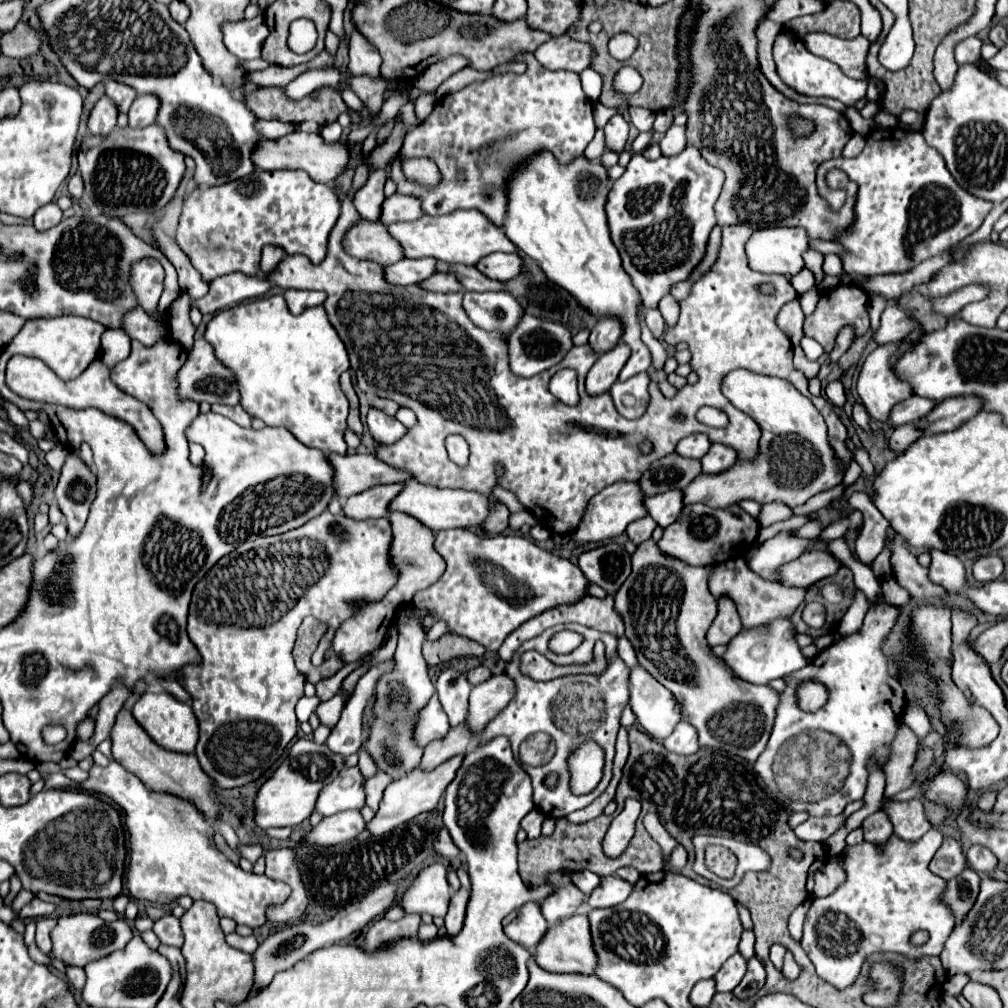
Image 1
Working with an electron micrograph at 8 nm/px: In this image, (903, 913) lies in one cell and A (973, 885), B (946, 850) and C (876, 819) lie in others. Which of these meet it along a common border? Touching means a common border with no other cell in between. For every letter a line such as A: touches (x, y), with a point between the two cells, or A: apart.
A: touches (946, 905)
B: touches (931, 860)
C: touches (879, 844)

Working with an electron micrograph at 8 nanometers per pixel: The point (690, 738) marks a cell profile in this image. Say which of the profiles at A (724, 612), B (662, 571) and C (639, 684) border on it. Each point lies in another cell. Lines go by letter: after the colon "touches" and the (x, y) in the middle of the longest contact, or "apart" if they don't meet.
A: apart
B: touches (695, 730)
C: touches (672, 731)

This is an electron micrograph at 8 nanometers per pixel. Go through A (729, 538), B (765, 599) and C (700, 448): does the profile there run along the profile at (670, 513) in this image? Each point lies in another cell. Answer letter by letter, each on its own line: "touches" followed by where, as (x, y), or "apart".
A: touches (676, 519)
B: apart
C: apart

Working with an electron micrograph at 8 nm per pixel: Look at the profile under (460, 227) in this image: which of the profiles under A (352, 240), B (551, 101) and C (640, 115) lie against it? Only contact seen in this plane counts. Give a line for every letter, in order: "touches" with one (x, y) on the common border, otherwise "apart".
A: touches (396, 239)
B: touches (468, 208)
C: apart

